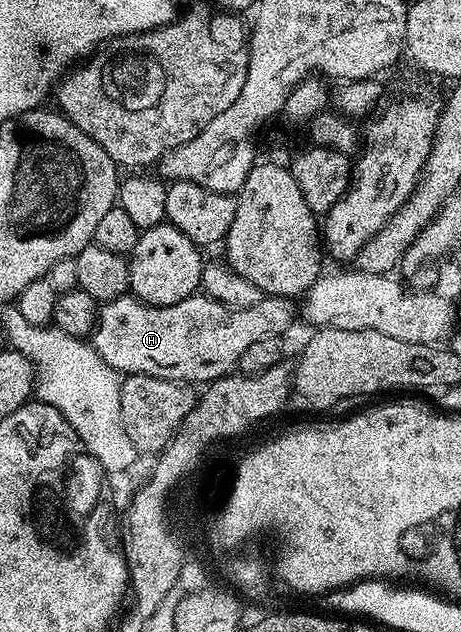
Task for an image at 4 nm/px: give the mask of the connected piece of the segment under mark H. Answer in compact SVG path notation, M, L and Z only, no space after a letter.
M202 292L192 294L186 300L178 300L178 304L151 306L140 302L137 298L125 296L103 303L99 307L96 325L90 335L90 345L110 364L110 368L120 371L121 375L145 374L158 376L171 382L189 384L207 384L237 369L242 352L263 338L284 336L292 326L293 299L266 296L258 300L251 308L230 310L226 304L218 304L218 300L210 300Z

